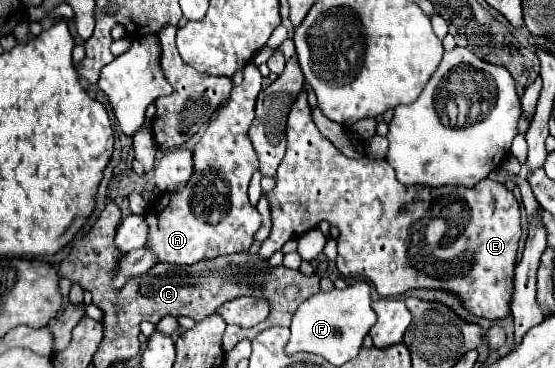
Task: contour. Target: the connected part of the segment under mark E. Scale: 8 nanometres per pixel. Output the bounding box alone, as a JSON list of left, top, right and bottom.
[258,91,522,317]

